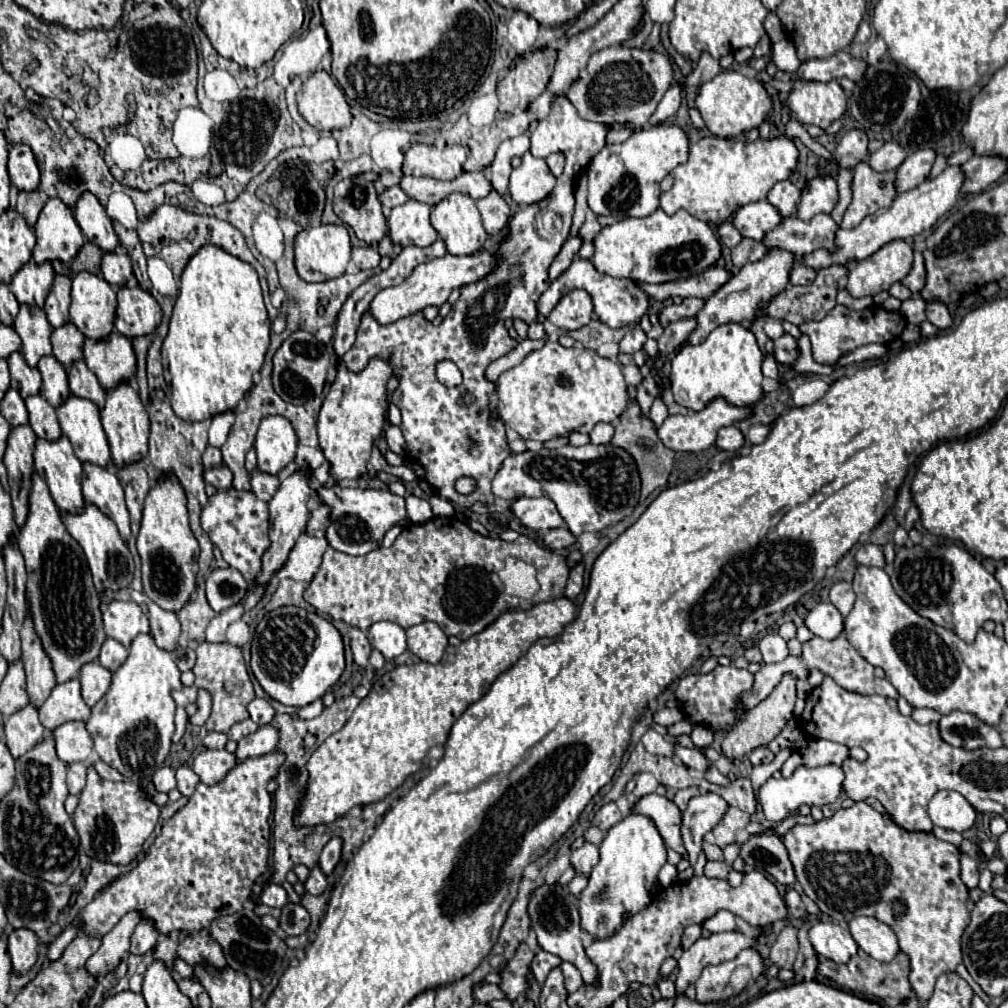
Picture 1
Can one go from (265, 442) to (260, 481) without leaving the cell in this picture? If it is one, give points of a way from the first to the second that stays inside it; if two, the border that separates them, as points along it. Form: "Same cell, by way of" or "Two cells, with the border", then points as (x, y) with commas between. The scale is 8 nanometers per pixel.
Two cells, with the border (256, 467), (259, 467), (261, 470), (263, 470), (263, 472), (267, 472), (267, 474), (281, 476)

